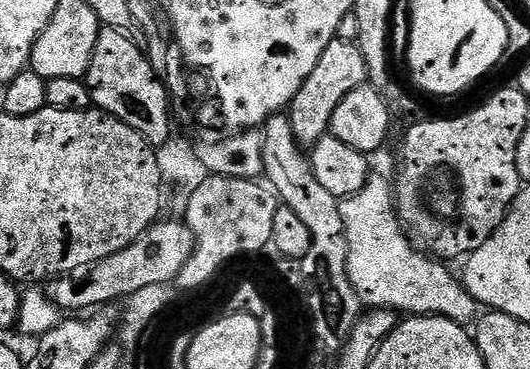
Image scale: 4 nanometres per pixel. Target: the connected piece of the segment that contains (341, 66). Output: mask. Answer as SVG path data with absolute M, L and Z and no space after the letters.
M336 36L331 43L327 43L327 51L319 55L315 71L307 75L303 87L299 87L299 95L295 95L293 104L287 110L298 144L311 147L321 137L326 136L333 124L335 107L339 107L339 103L343 103L343 99L347 99L351 91L366 84L368 76L367 63L363 63L363 51L356 41L344 41L342 37Z

